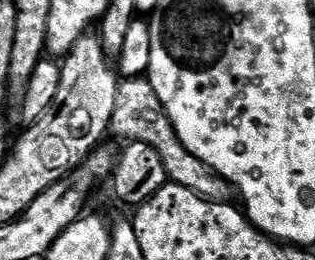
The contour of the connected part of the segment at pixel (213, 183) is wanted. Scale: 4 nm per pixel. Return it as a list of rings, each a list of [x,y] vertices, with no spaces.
[[[124,78],[117,83],[110,132],[113,137],[121,136],[124,142],[137,140],[146,142],[146,146],[154,146],[154,150],[158,150],[158,158],[162,158],[162,166],[166,166],[169,181],[186,186],[186,190],[198,194],[202,199],[220,202],[230,192],[229,184],[217,172],[208,168],[206,162],[198,162],[198,158],[194,158],[194,154],[182,146],[170,118],[164,112],[164,103],[158,94],[154,94],[154,86],[147,78]]]

